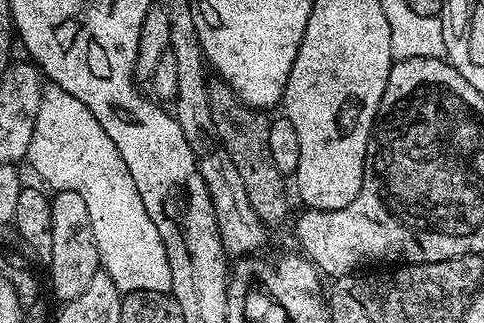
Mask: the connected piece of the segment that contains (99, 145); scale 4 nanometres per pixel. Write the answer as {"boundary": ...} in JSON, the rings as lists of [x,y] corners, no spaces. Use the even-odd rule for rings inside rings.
{"boundary":[[[47,82],[42,89],[40,109],[32,129],[29,163],[47,188],[54,187],[55,192],[74,191],[82,198],[82,203],[88,209],[88,221],[92,221],[92,237],[96,241],[101,270],[112,277],[119,291],[169,292],[172,269],[168,265],[168,253],[164,249],[164,241],[160,241],[160,233],[156,233],[156,225],[152,225],[152,217],[148,217],[148,209],[144,209],[144,201],[140,201],[140,193],[136,193],[136,181],[132,181],[132,173],[128,173],[124,157],[120,157],[116,145],[112,145],[112,137],[104,133],[100,121],[96,121],[88,105],[84,105],[84,101],[76,101],[72,93],[52,82]]]}

